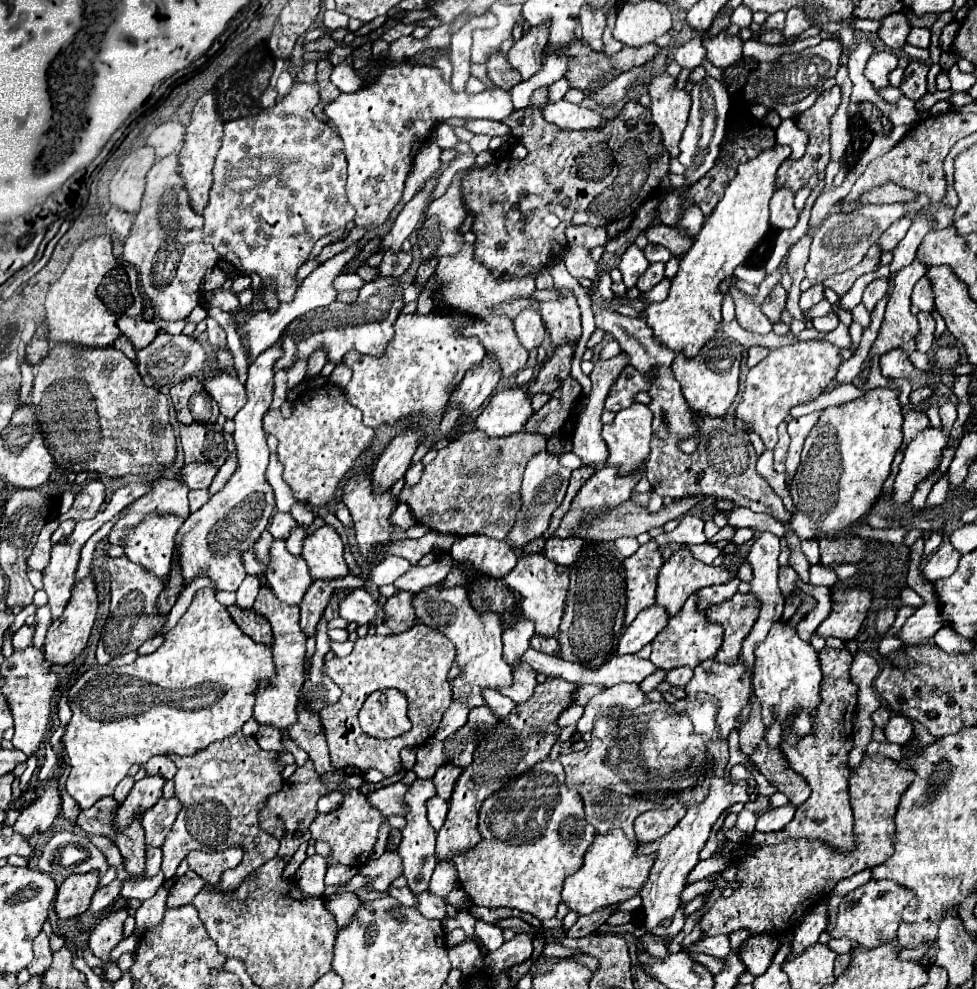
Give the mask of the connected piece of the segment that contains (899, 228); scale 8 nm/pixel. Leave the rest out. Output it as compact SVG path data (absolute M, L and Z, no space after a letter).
M906 216L900 218L900 220L896 220L896 222L892 222L892 224L888 226L888 230L886 230L886 232L880 236L880 240L878 240L880 250L882 250L882 252L890 252L890 250L894 250L894 246L906 236L910 224L912 224L912 220L906 218Z

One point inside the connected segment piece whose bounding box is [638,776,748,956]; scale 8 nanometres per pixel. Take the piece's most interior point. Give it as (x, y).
(676, 854)

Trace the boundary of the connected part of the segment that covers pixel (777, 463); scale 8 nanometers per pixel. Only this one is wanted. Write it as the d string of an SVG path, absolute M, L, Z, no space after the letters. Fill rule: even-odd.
M784 422L778 426L778 434L780 434L780 440L774 446L774 470L784 472L784 460L786 460L786 452L788 452L788 444L790 444L790 436L786 436Z

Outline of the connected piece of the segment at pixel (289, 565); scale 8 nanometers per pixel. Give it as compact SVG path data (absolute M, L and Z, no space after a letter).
M274 540L270 546L270 562L266 566L266 580L274 594L286 604L300 604L312 578L302 556L292 556L284 540Z

